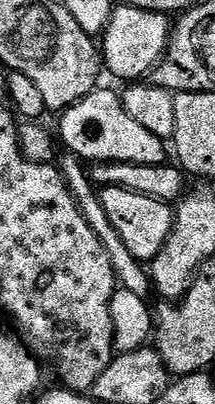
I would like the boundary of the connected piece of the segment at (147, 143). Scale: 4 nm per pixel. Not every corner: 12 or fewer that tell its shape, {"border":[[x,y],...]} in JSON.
{"border":[[99,86],[65,109],[89,162],[160,164],[167,145]]}

